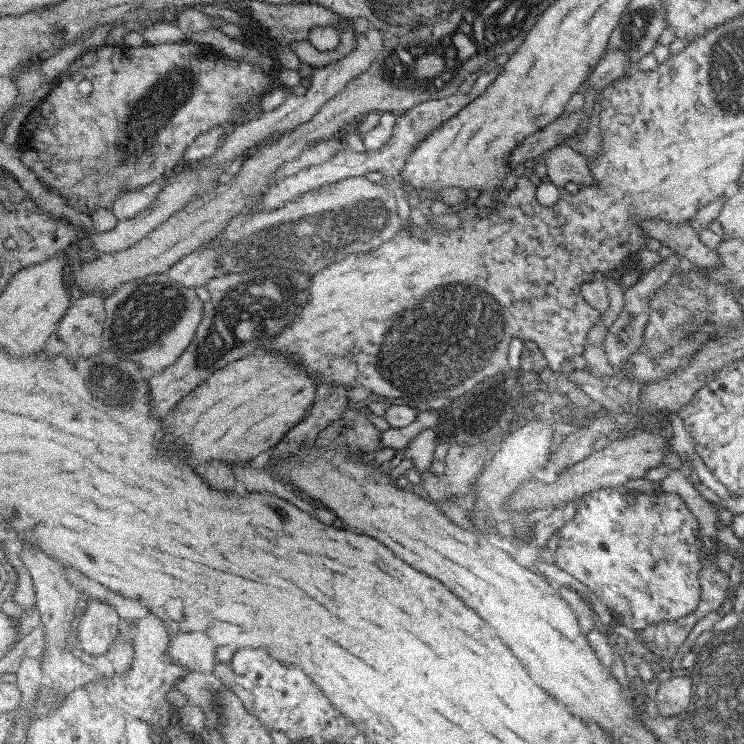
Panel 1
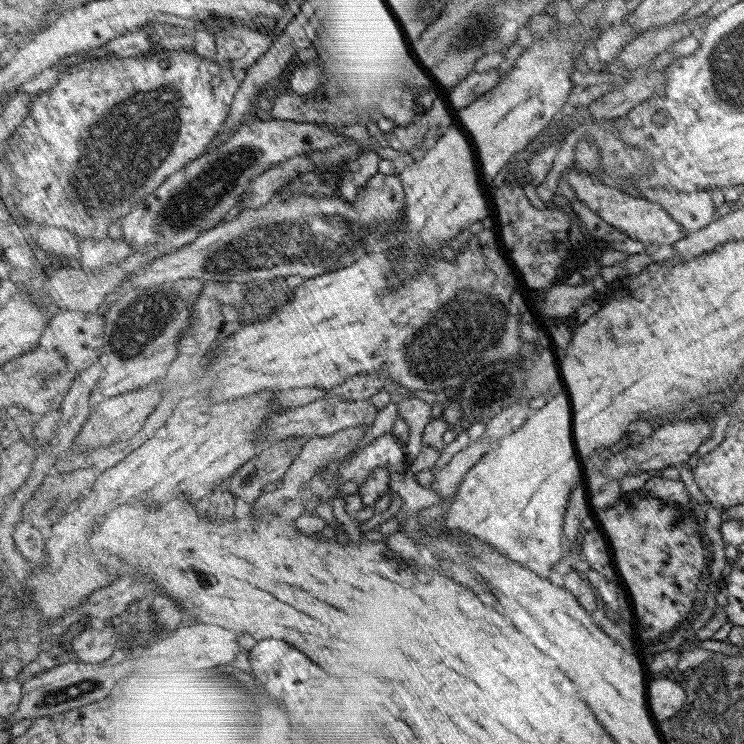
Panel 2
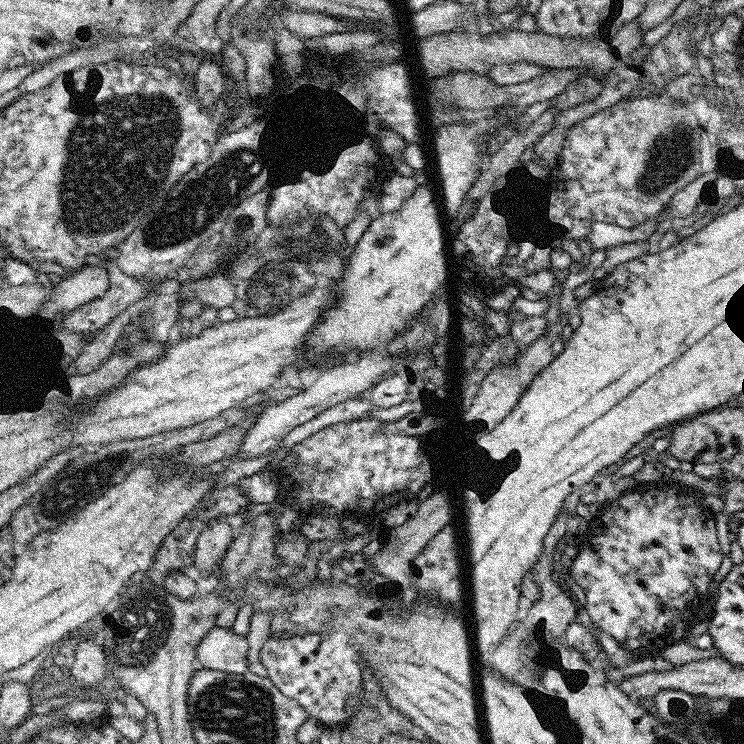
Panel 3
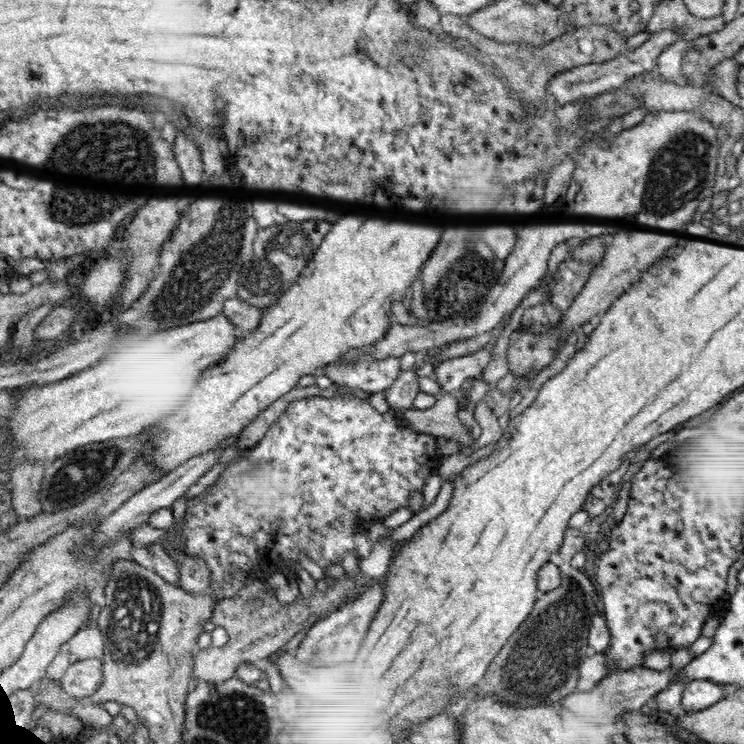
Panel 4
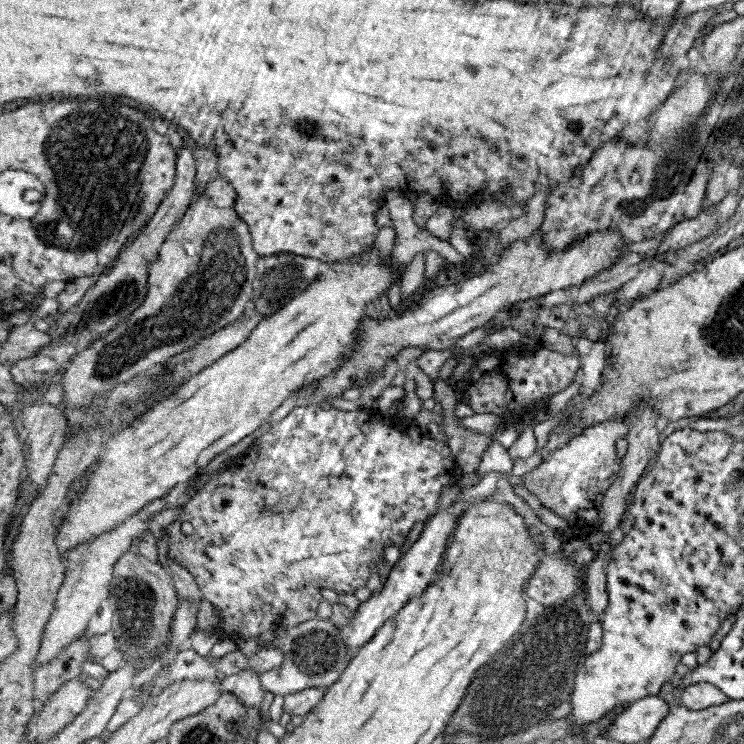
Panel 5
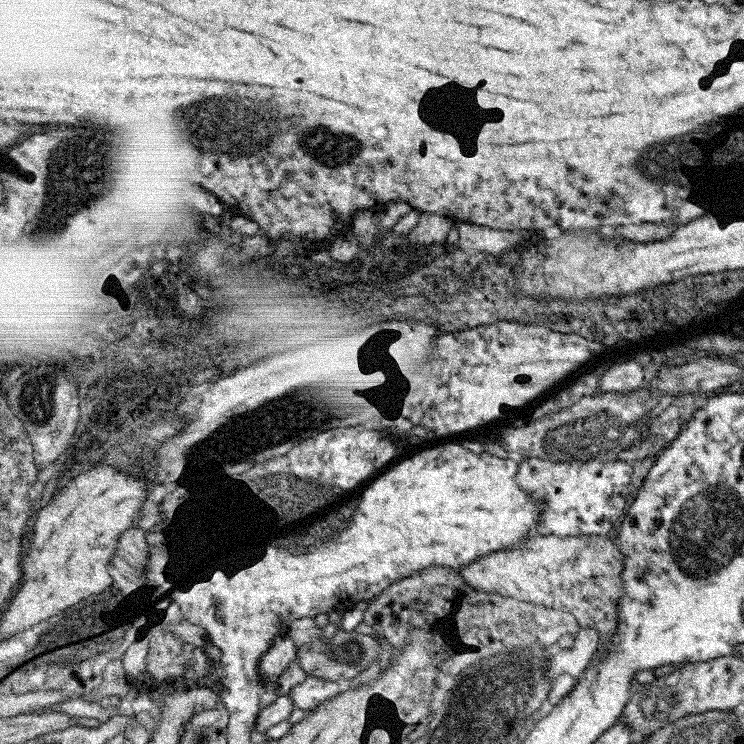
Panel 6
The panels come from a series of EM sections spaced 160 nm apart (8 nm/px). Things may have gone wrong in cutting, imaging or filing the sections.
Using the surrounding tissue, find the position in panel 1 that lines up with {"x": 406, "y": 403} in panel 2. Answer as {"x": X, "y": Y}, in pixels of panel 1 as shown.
{"x": 397, "y": 407}

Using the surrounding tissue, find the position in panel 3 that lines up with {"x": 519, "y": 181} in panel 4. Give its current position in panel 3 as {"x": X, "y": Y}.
{"x": 501, "y": 162}

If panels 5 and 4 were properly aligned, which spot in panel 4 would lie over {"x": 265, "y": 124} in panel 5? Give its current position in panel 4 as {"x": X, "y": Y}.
{"x": 263, "y": 144}

